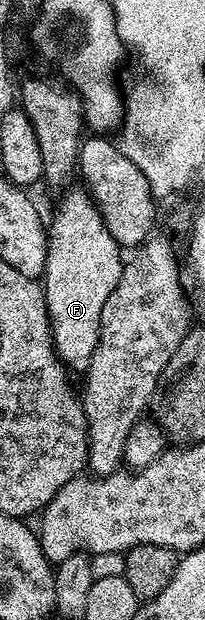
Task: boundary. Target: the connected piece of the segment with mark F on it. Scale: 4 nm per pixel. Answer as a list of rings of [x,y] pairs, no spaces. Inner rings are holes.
[[[68,191],[64,192],[53,220],[50,218],[47,223],[49,248],[45,254],[43,286],[57,356],[70,372],[85,373],[99,345],[103,305],[107,305],[107,297],[115,293],[115,285],[121,280],[123,251],[115,237],[107,233],[107,225],[103,225],[103,217],[89,192]]]

